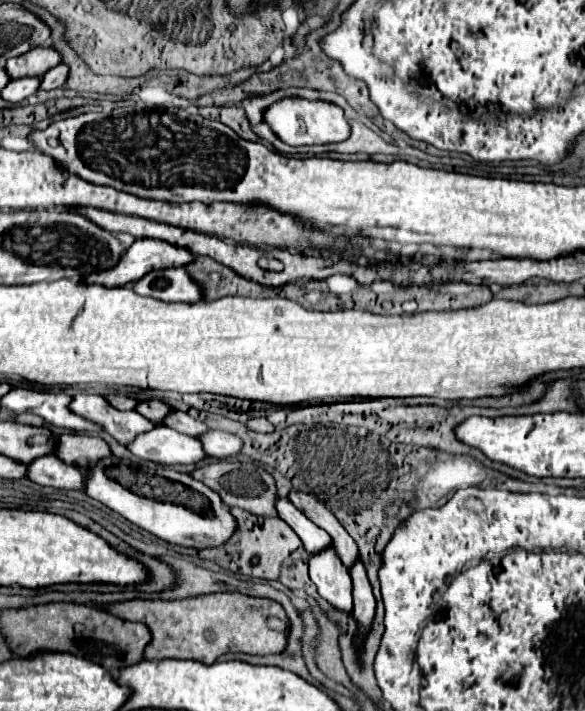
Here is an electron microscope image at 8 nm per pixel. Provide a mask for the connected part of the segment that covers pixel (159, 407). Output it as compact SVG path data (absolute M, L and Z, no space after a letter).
M142 400L136 406L136 412L142 414L144 418L148 418L150 422L160 422L172 408L168 404L164 404L162 400Z

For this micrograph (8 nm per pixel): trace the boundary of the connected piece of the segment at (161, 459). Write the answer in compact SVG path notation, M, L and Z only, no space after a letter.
M156 426L146 434L138 434L138 438L126 444L126 448L134 456L156 464L196 464L206 456L198 438L166 426Z

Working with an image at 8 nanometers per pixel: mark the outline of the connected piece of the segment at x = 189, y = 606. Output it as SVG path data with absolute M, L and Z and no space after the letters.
M222 592L222 594L208 594L200 598L186 598L176 602L164 602L164 600L132 600L122 604L112 604L110 612L132 622L142 622L150 628L154 634L154 640L146 646L146 660L198 660L204 664L214 664L218 656L228 652L244 652L244 654L280 654L286 650L288 644L288 632L290 632L290 620L284 612L284 608L266 598L252 598L240 592Z

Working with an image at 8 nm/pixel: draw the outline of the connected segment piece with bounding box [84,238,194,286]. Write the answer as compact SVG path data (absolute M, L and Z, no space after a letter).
M142 238L128 248L128 252L114 268L104 270L100 274L90 274L84 280L98 282L102 286L124 286L140 280L150 270L178 268L178 266L186 266L186 262L194 262L194 254L190 254L188 250L180 246L172 246L164 240Z

